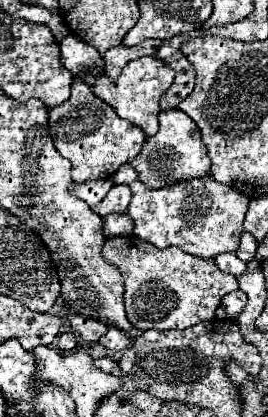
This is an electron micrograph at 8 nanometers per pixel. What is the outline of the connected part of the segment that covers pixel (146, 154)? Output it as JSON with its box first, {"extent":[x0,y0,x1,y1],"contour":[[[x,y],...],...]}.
{"extent":[129,107,211,189],"contour":[[[177,107],[161,109],[159,131],[153,137],[145,139],[141,153],[129,165],[137,171],[137,177],[147,189],[161,189],[179,181],[209,177],[211,171],[211,159],[207,155],[207,147],[201,141],[199,127],[193,125],[193,121],[189,121],[189,117]]]}

